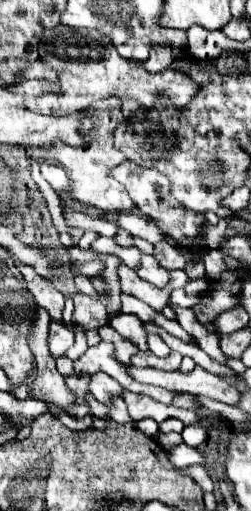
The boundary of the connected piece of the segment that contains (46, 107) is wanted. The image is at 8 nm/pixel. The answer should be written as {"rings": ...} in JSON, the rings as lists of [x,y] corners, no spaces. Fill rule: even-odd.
{"rings":[[[116,48],[102,50],[100,60],[96,60],[96,62],[68,60],[64,56],[58,56],[58,52],[54,52],[52,68],[58,72],[58,84],[60,84],[62,92],[58,96],[47,94],[40,98],[28,99],[25,101],[25,106],[28,109],[56,116],[79,114],[94,100],[104,100],[108,96],[116,96],[120,100],[130,98],[140,104],[154,104],[154,102],[162,102],[162,98],[170,98],[176,106],[186,106],[192,100],[192,96],[196,94],[196,86],[194,86],[194,82],[190,82],[190,78],[186,78],[186,74],[182,74],[178,70],[166,70],[162,74],[148,74],[136,62],[124,60],[116,52]],[[102,82],[118,82],[118,86],[102,86]]]}

